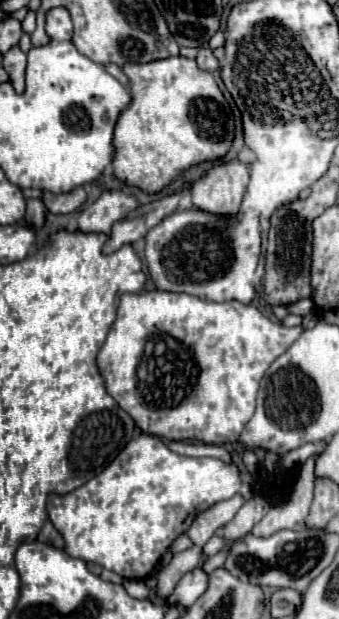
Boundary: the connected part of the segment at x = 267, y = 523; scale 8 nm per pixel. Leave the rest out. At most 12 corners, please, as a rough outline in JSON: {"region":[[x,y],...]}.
{"region":[[314,457],[294,477],[290,501],[270,509],[252,529],[308,529],[314,499]]}

